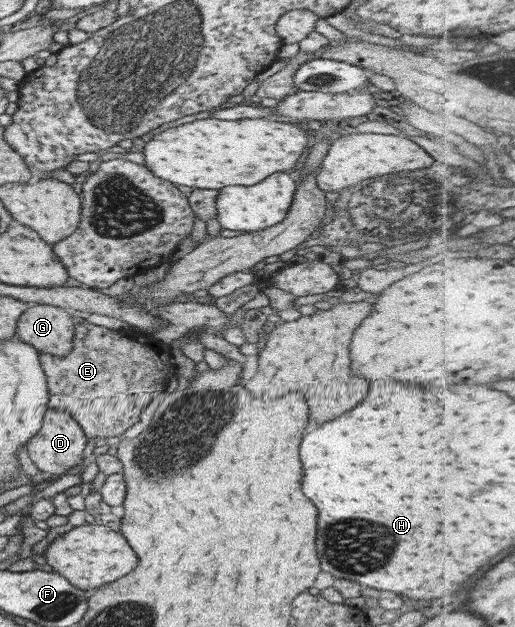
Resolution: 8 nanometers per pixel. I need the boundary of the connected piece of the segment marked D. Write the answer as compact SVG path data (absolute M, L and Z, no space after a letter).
M47 408L42 413L42 425L36 431L36 435L26 443L26 450L32 463L44 475L62 475L80 463L87 437L67 412L60 409L52 411L52 409L54 408Z

